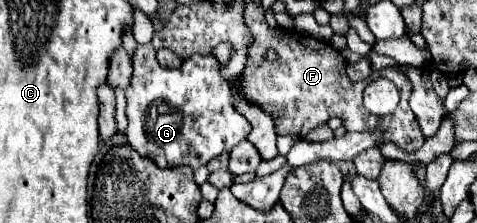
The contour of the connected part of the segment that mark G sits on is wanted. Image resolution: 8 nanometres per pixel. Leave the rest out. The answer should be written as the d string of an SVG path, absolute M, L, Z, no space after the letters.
M139 44L133 54L133 76L129 88L125 90L125 96L129 120L129 126L125 130L127 142L133 150L151 158L159 168L205 166L211 158L217 158L221 152L231 152L231 148L245 140L251 130L247 118L237 114L231 106L229 86L223 82L223 78L219 78L219 64L213 56L193 54L183 62L181 68L169 70L159 66L159 62L155 60L155 48L151 44Z

